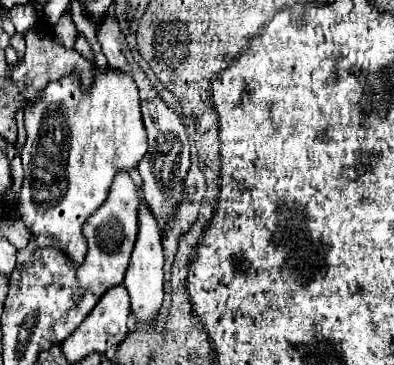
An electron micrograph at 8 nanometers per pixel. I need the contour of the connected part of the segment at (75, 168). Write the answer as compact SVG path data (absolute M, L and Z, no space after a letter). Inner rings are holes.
M97 64L95 80L89 88L81 84L79 76L63 76L63 80L55 80L43 90L43 96L39 96L39 104L27 104L25 130L27 140L21 148L25 178L17 206L19 214L39 246L55 246L63 250L73 260L73 264L81 264L87 252L87 244L81 234L83 222L107 198L113 176L119 170L137 166L137 162L147 152L147 134L139 116L139 94L135 88L135 80L125 72L111 70L111 66L101 72Z

